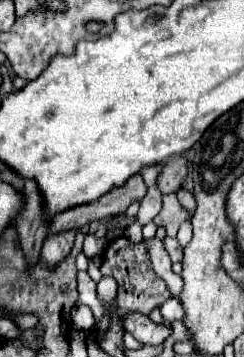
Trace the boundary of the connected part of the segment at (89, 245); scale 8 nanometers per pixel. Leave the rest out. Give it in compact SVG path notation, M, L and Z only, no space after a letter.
M86 235L84 242L83 242L83 252L88 258L92 258L96 254L103 252L109 242L106 237L103 238L96 238L94 235Z

